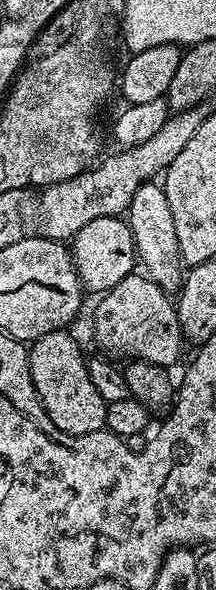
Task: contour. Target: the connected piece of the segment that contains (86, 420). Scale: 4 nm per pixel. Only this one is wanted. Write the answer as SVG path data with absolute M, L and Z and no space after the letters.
M64 329L51 331L40 339L33 339L28 347L30 377L34 381L36 399L50 421L54 421L54 425L66 433L85 435L103 431L106 427L108 404L90 381L86 355L80 352L75 337L67 335L68 333Z

